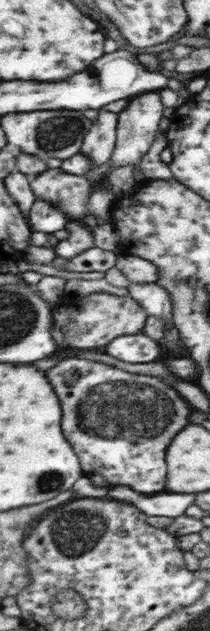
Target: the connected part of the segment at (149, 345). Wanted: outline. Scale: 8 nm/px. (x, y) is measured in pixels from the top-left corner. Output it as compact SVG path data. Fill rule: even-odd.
M144 333L116 338L107 345L106 350L110 356L132 364L154 362L162 354L161 342Z

